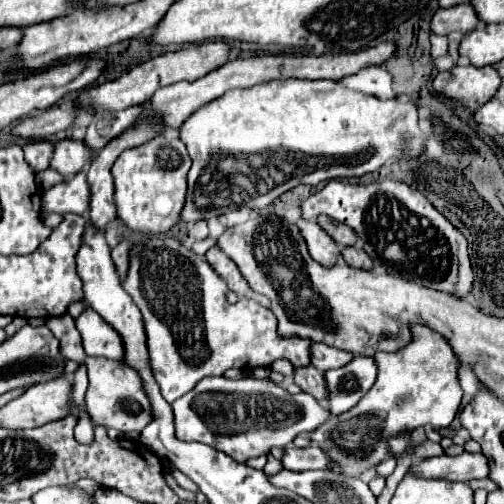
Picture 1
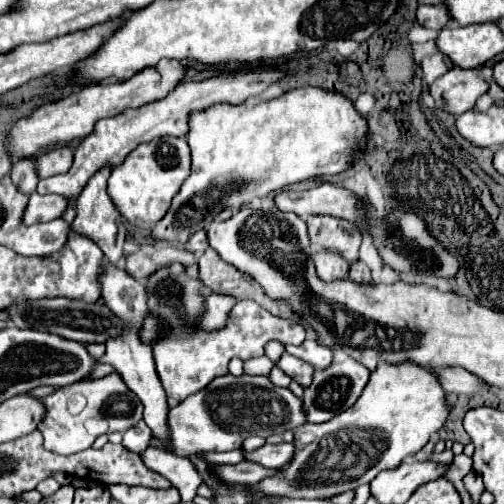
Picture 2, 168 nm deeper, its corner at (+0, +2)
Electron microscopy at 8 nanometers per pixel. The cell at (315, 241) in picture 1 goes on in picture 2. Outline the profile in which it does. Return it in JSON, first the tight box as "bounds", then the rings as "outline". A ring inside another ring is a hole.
{"bounds":[315,251,349,281],"outline":[[[319,251],[315,253],[315,271],[317,277],[321,277],[321,281],[333,281],[333,279],[347,279],[347,271],[349,271],[349,263],[331,251]]]}

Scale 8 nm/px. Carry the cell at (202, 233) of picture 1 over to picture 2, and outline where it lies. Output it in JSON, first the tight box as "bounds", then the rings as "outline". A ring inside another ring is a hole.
{"bounds":[185,231,209,257],"outline":[[[197,231],[197,233],[185,243],[185,249],[191,251],[191,253],[195,253],[197,257],[199,257],[207,247],[209,247],[209,243],[207,243],[207,233],[205,233],[205,231]]]}

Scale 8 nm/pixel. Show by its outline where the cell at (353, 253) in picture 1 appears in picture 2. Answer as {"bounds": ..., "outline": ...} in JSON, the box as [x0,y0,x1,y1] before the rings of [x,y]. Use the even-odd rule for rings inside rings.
{"bounds":[349,261,371,285],"outline":[[[357,261],[357,263],[353,263],[351,269],[349,269],[349,279],[353,279],[355,283],[371,285],[371,271],[369,271],[369,267],[367,267],[363,261]]]}

